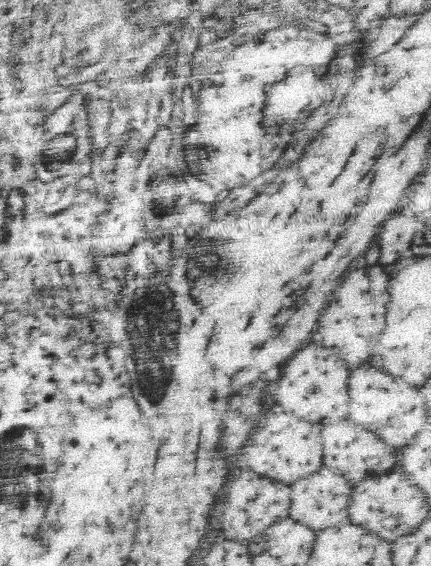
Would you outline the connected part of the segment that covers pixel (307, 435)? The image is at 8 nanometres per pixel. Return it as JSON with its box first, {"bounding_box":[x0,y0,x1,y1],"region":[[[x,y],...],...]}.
{"bounding_box":[242,410,323,486],"region":[[[270,410],[266,412],[268,414],[262,420],[264,424],[257,425],[254,429],[256,432],[250,437],[250,446],[246,448],[246,452],[242,452],[246,454],[244,469],[289,486],[296,479],[308,476],[312,471],[323,467],[323,442],[319,428],[284,413]]]}

